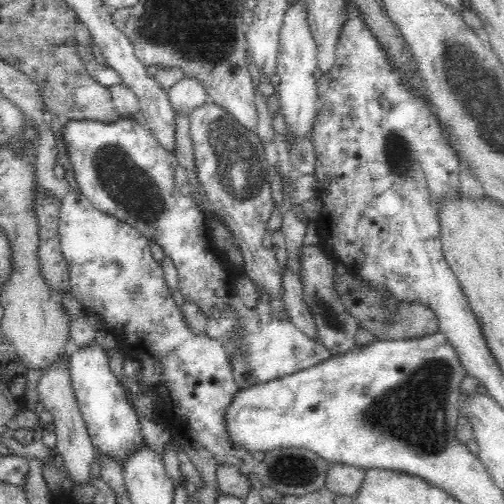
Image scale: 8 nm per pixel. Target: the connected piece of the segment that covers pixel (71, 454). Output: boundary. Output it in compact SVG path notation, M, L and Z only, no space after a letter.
M69 357L64 361L58 361L50 370L47 370L40 378L38 389L38 400L44 406L46 413L51 413L53 423L55 424L54 434L57 436L56 445L53 452L60 454L64 461L65 470L73 485L84 486L90 482L90 464L95 455L95 448L88 436L86 423L80 414L74 391L72 388L72 379L69 371Z

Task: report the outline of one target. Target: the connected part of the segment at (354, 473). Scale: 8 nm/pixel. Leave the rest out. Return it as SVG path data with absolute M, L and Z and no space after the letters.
M330 463L326 472L325 488L338 495L354 497L358 495L366 471L348 464Z

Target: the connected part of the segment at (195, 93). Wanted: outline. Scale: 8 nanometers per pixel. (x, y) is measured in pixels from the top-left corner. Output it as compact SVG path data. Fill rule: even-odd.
M187 76L172 86L167 95L175 112L186 116L189 116L194 108L202 106L209 99L203 84L200 84L198 79L194 80Z

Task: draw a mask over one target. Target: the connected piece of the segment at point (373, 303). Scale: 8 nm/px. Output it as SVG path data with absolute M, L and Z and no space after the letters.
M350 273L334 274L334 287L342 306L357 320L358 324L368 329L376 340L409 340L420 339L438 332L438 317L436 313L422 303L401 301L394 310L387 312L383 306L383 298L380 294L370 292L358 278Z

